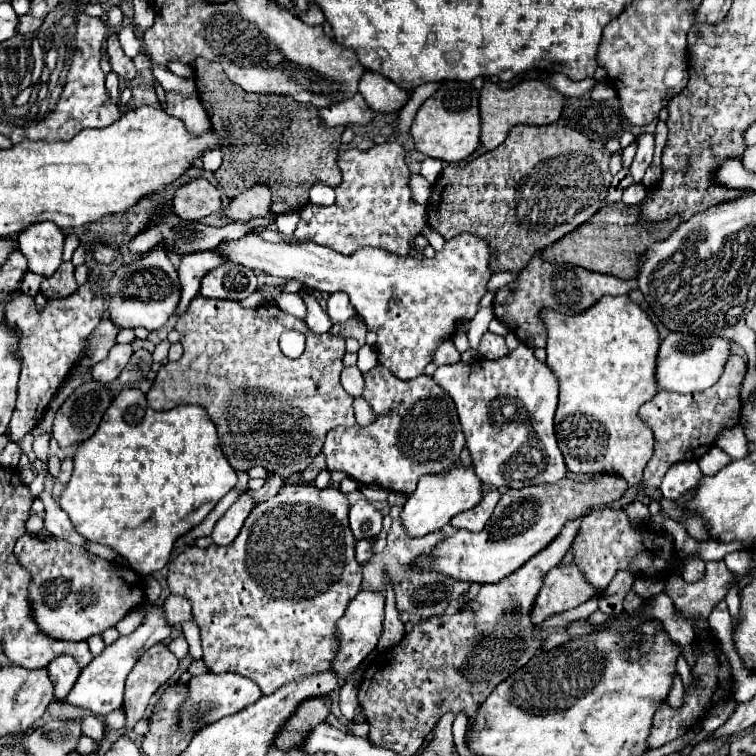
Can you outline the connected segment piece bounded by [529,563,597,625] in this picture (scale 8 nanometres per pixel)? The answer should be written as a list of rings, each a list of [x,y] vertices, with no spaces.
[[[569,563],[567,567],[557,565],[545,575],[543,587],[535,599],[535,607],[531,609],[529,619],[537,625],[547,615],[575,609],[593,595],[597,595],[597,589],[583,579],[573,563]]]

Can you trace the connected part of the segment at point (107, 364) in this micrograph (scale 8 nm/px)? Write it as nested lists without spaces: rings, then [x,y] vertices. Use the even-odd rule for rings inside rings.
[[[115,345],[109,351],[109,355],[93,367],[93,379],[101,381],[101,383],[115,381],[119,377],[119,373],[123,371],[123,367],[127,365],[131,353],[133,353],[131,345]]]

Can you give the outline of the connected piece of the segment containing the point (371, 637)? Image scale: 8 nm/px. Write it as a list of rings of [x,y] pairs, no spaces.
[[[363,591],[351,599],[345,615],[339,619],[339,623],[335,623],[337,653],[335,659],[331,661],[331,671],[339,675],[339,681],[347,679],[347,675],[351,675],[365,661],[365,657],[375,649],[383,631],[383,607],[385,607],[383,593]]]

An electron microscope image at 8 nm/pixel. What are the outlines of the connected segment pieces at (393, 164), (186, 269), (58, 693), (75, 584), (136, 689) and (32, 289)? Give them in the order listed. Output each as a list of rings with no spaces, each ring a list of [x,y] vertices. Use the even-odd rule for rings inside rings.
[[[427,83],[411,93],[409,103],[399,113],[395,141],[375,145],[369,151],[343,149],[337,155],[337,165],[343,179],[335,189],[335,203],[331,207],[317,207],[309,203],[301,211],[299,225],[291,239],[315,241],[317,245],[321,243],[323,247],[331,247],[343,255],[351,255],[361,247],[379,247],[393,251],[395,255],[409,257],[413,241],[423,233],[423,227],[427,227],[427,211],[425,205],[411,199],[407,189],[409,169],[405,165],[405,141],[417,109],[431,93],[435,93],[435,89],[437,83]]]
[[[199,251],[199,253],[181,257],[181,265],[177,271],[179,271],[183,291],[181,291],[181,301],[179,301],[177,313],[183,313],[187,309],[189,301],[199,291],[199,283],[203,279],[203,275],[207,271],[211,271],[211,267],[217,267],[219,263],[227,263],[227,259],[223,259],[223,255],[215,255],[215,251]]]
[[[59,655],[47,665],[49,677],[55,683],[55,699],[65,699],[75,685],[81,669],[71,655]]]
[[[25,533],[15,543],[15,557],[31,573],[31,617],[45,635],[63,641],[85,641],[115,627],[133,607],[143,603],[143,579],[129,567],[109,563],[67,541],[49,537],[41,541]]]
[[[153,645],[131,669],[125,685],[123,711],[127,715],[127,723],[135,725],[143,719],[145,709],[157,689],[167,683],[179,669],[177,657],[167,649],[167,645]]]
[[[27,271],[23,281],[21,281],[21,291],[27,293],[27,295],[37,295],[37,291],[39,291],[39,287],[45,279],[47,277],[43,277],[43,275],[35,275],[33,271]]]

